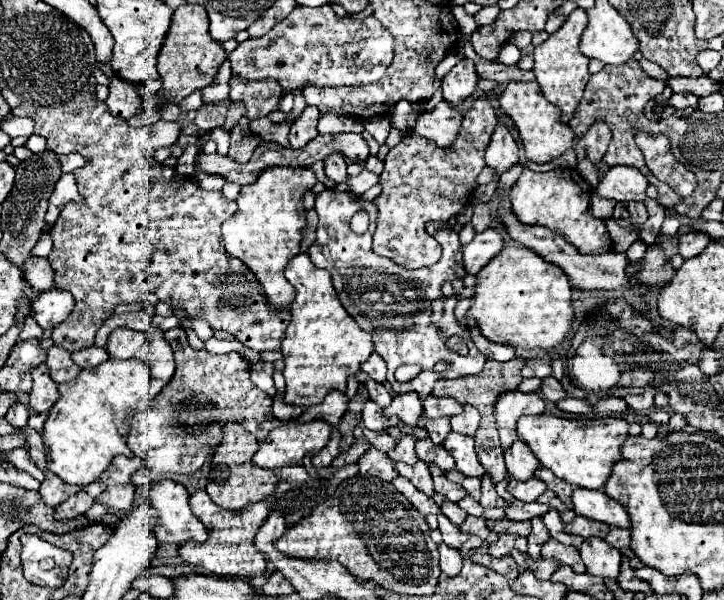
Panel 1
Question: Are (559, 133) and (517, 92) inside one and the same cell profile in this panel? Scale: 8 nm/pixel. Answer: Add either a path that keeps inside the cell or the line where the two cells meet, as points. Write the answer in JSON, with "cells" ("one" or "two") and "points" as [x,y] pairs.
{"cells":"one","points":[[548,130]]}

